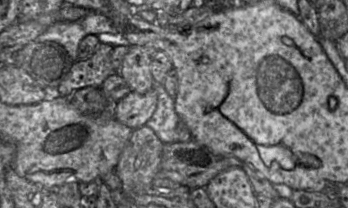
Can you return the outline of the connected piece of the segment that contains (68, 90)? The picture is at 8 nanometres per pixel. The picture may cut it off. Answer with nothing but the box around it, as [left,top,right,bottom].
[58,43,116,97]

